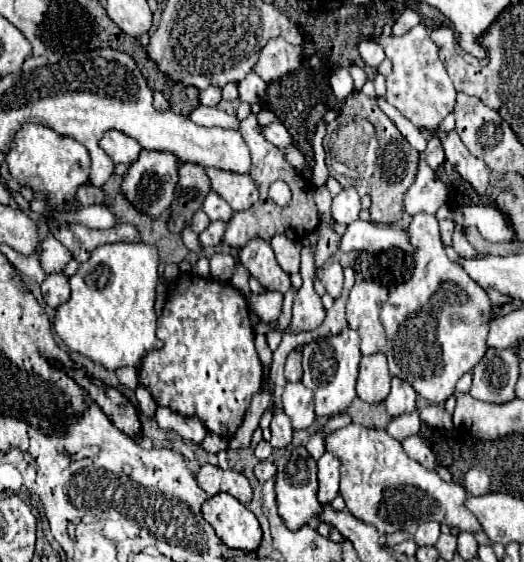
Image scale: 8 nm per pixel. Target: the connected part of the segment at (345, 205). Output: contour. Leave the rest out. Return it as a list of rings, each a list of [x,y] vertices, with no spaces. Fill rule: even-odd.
[[[354,188],[342,190],[334,200],[332,200],[332,216],[338,224],[352,224],[358,220],[360,214],[360,196]]]

